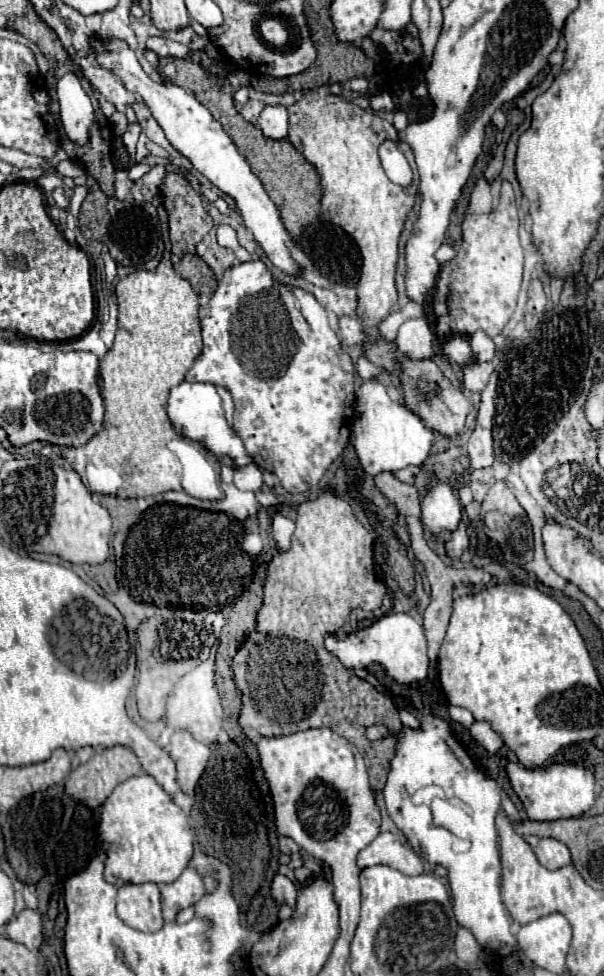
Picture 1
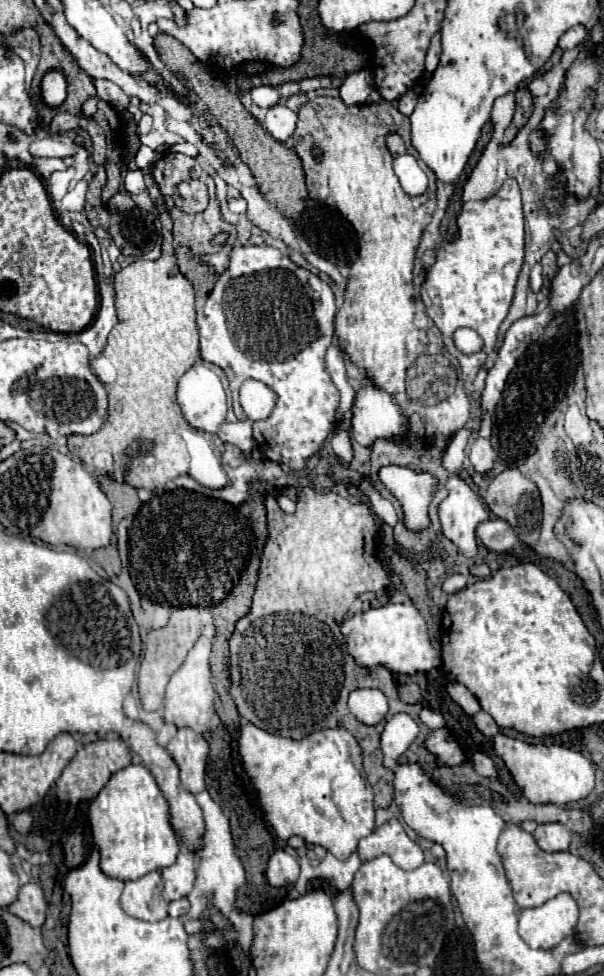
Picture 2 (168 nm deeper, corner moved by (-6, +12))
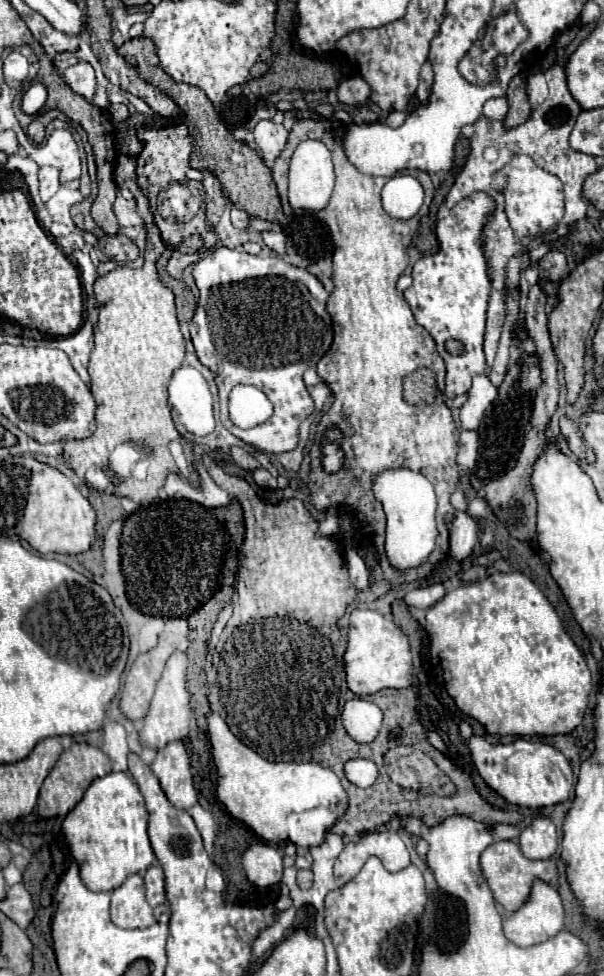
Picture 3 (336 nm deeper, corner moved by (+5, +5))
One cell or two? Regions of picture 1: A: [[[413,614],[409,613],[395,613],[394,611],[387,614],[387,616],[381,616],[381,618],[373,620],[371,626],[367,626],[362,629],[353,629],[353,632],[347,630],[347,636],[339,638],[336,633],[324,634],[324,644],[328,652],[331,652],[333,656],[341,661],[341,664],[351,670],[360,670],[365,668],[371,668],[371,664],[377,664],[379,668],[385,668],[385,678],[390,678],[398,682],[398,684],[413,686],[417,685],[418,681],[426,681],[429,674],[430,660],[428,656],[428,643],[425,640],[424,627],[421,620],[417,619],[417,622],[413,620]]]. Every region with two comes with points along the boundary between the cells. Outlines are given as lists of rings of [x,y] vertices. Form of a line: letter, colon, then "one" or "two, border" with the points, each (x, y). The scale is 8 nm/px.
A: one

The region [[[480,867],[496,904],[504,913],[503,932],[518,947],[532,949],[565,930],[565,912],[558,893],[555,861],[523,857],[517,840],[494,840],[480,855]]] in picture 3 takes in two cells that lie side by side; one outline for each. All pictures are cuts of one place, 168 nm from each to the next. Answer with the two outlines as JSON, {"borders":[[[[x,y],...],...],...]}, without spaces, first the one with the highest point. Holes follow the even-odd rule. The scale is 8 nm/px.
{"borders":[[[[494,840],[494,843],[486,847],[484,852],[481,853],[480,867],[486,884],[490,887],[494,900],[496,900],[496,904],[504,915],[512,914],[514,910],[522,907],[523,902],[526,902],[528,895],[530,895],[534,879],[547,881],[555,885],[555,887],[559,887],[559,872],[555,861],[551,859],[532,860],[523,857],[517,840]]],[[[534,879],[530,895],[523,902],[522,907],[514,910],[514,913],[504,915],[503,932],[506,937],[518,947],[532,949],[533,946],[548,941],[554,935],[565,930],[565,912],[562,897],[558,888],[550,882]]]]}

